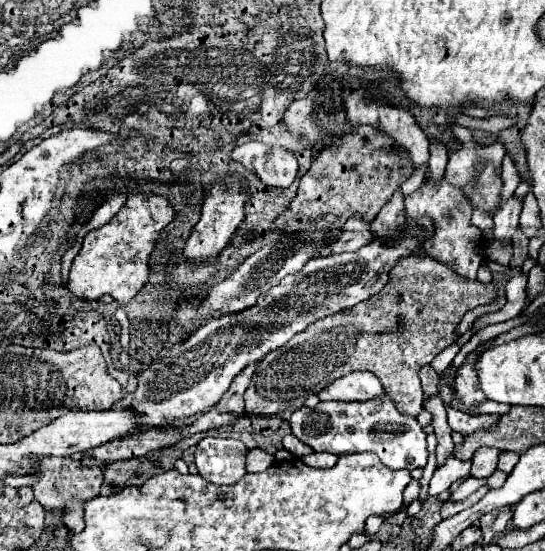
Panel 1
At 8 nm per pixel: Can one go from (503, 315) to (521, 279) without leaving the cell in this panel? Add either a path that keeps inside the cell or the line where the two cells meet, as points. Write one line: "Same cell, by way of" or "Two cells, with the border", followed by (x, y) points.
Same cell, by way of (515, 307)

